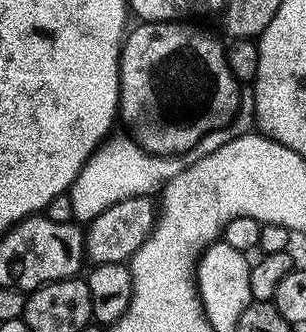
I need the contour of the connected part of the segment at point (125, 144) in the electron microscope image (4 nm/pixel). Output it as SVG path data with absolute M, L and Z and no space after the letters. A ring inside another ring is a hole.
M111 136L95 149L94 154L84 163L84 167L70 184L74 221L89 223L108 207L116 207L124 199L149 197L157 194L184 167L181 156L161 157L142 149L129 136Z

